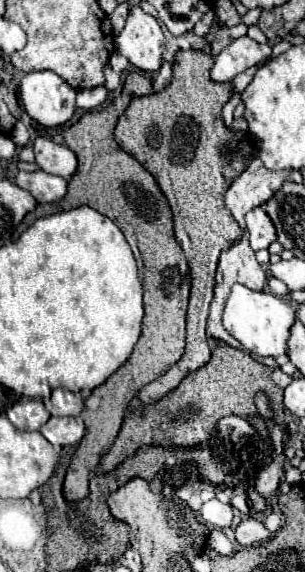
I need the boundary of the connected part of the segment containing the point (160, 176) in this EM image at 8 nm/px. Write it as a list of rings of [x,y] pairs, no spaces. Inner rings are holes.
[[[202,50],[176,52],[170,86],[150,96],[132,98],[130,106],[116,124],[116,142],[120,148],[134,156],[158,180],[164,196],[168,198],[175,239],[186,256],[192,281],[184,356],[164,376],[158,376],[140,390],[140,400],[144,404],[156,404],[172,392],[184,376],[210,362],[211,351],[204,330],[214,295],[218,256],[242,237],[242,228],[224,204],[224,192],[228,190],[224,174],[242,173],[238,172],[238,152],[228,154],[228,150],[222,150],[224,144],[230,144],[233,130],[224,126],[220,116],[222,106],[232,96],[232,84],[210,80],[212,64],[214,58]]]

